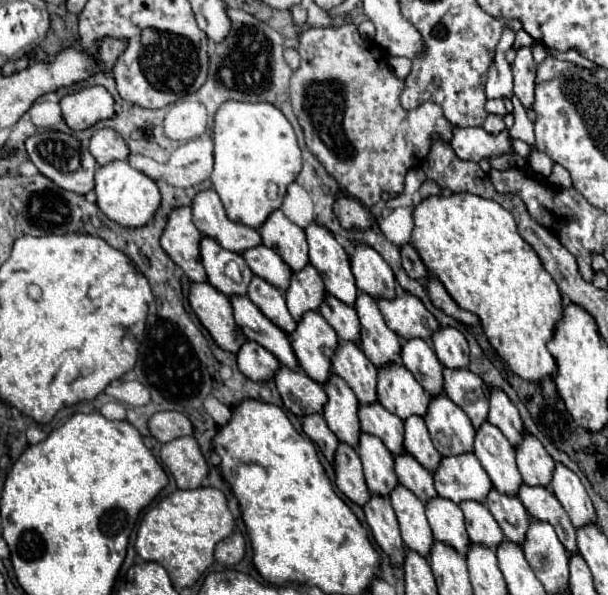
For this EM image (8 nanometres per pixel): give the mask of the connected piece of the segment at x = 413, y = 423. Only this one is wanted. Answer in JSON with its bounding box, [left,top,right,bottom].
[403,415,441,473]

